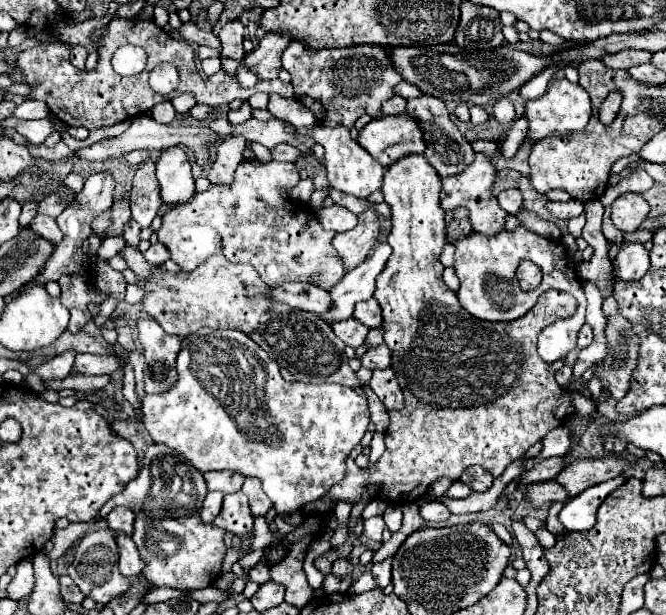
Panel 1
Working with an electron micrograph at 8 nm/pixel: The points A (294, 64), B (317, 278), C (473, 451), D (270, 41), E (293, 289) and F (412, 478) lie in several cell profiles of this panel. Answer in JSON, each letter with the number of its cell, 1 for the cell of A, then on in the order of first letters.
{"A":1,"B":2,"C":3,"D":4,"E":5,"F":3}

